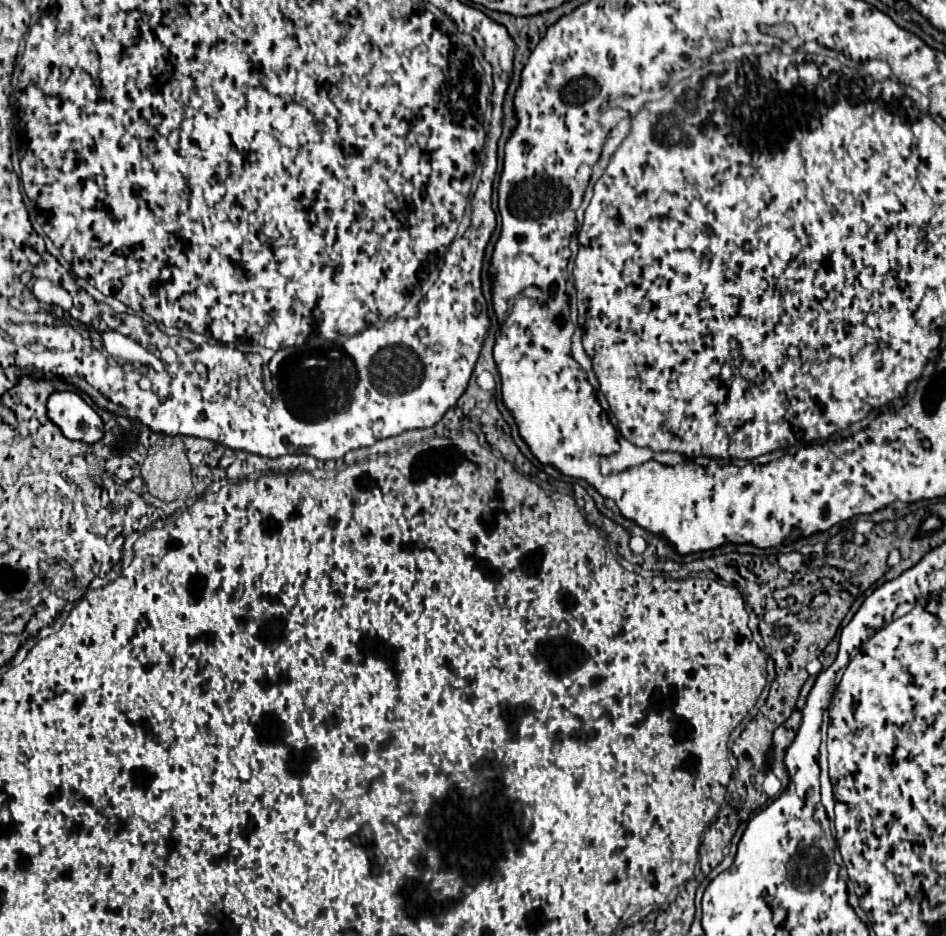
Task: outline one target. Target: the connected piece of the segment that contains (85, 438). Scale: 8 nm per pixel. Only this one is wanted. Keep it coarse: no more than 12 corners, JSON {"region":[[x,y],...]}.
{"region":[[53,392],[47,416],[65,438],[103,438],[101,416],[75,392]]}

